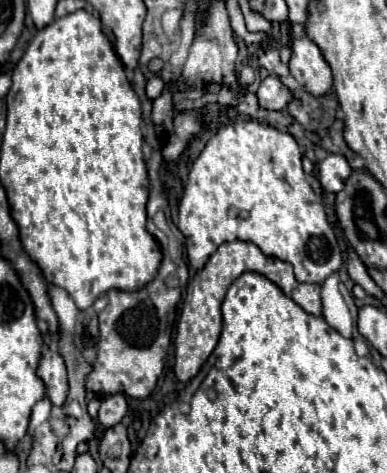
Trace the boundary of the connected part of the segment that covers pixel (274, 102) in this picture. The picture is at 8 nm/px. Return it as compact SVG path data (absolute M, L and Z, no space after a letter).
M267 76L257 90L259 104L267 110L285 110L289 104L289 94L291 90L277 76Z

